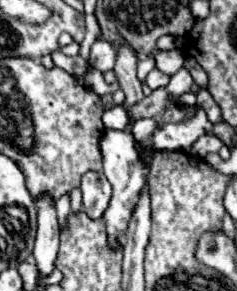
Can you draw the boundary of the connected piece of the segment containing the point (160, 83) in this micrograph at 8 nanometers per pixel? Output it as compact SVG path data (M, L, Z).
M153 70L153 72L149 72L149 76L147 76L147 86L151 88L151 90L157 90L157 88L163 88L163 86L167 86L169 84L169 76L167 74L163 74L161 70Z

